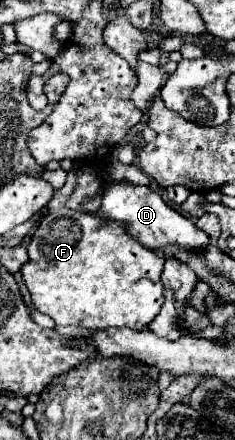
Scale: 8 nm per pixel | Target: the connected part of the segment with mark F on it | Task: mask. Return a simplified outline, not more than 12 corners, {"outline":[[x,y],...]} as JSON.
{"outline":[[42,217],[22,275],[56,325],[140,331],[164,257],[118,221]]}

